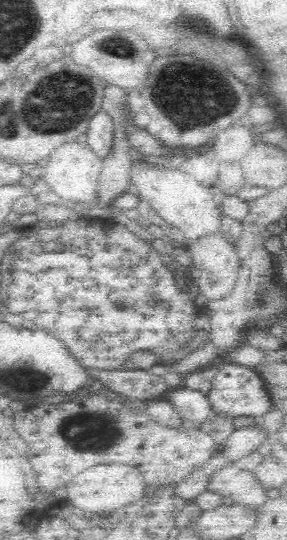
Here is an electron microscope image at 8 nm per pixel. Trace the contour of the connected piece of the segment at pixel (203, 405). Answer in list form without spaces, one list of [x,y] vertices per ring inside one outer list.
[[[175,381],[172,390],[164,399],[173,404],[187,425],[200,426],[207,423],[209,419],[213,419],[214,411],[208,400],[206,390],[193,391]]]

